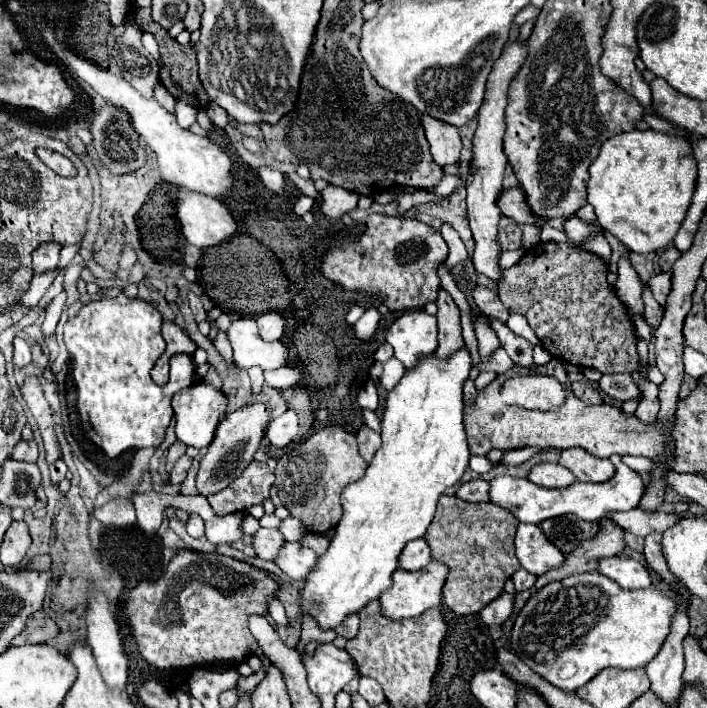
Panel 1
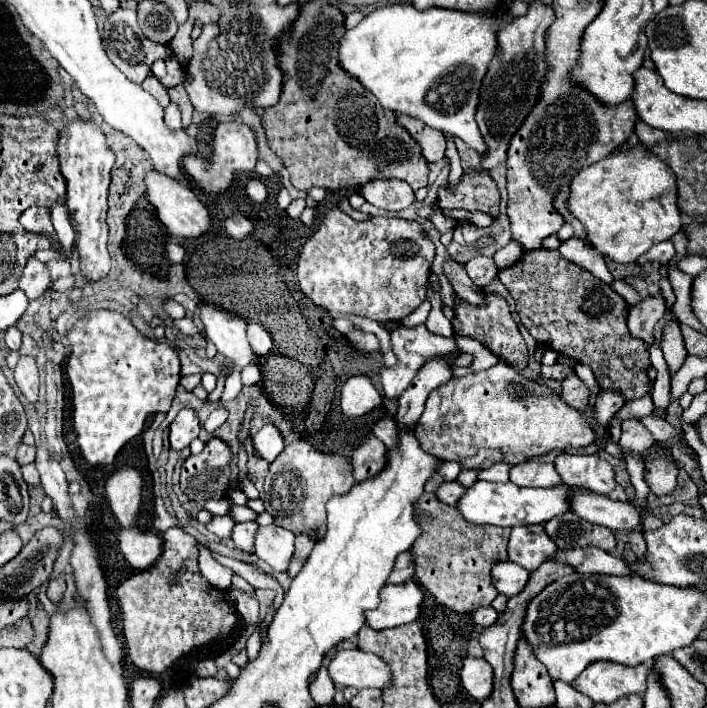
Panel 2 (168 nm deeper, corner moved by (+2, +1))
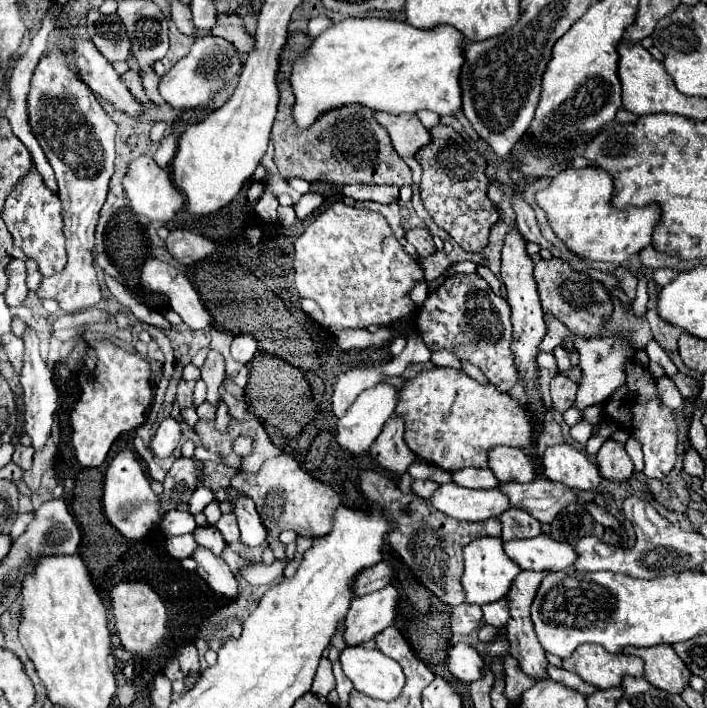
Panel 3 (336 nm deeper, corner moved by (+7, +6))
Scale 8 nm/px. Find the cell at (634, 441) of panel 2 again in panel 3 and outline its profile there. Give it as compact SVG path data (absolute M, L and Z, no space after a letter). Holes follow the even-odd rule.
M611 438L597 452L597 464L601 476L611 480L627 480L633 472L633 462L625 450L625 444Z

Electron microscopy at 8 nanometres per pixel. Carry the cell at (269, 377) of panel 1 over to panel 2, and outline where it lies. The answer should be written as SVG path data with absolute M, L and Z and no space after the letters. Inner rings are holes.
M259 363L247 366L241 373L242 382L244 385L258 384L260 382L261 375Z

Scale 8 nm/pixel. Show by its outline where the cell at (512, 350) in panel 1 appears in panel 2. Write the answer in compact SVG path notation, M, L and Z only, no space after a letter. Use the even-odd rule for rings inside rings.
M486 293L486 303L482 305L472 305L466 303L464 299L458 299L458 295L454 295L454 319L452 319L452 329L454 335L462 335L462 337L472 337L478 339L484 347L488 347L500 361L508 363L510 367L522 371L526 369L528 363L528 349L524 343L524 337L510 313L508 301L502 295L496 293Z

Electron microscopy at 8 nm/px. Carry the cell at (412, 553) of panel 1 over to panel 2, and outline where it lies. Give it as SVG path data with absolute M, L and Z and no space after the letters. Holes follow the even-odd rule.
M402 553L398 555L396 563L394 563L394 573L390 573L390 579L386 581L388 585L398 585L404 583L406 579L410 579L414 575L414 561L410 553Z

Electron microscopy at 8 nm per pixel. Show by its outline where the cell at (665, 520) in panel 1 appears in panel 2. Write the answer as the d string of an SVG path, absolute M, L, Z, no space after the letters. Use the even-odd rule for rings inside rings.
M582 487L572 489L570 509L578 517L596 525L604 525L612 531L632 531L640 521L638 511L630 503L612 501L606 495L596 495Z

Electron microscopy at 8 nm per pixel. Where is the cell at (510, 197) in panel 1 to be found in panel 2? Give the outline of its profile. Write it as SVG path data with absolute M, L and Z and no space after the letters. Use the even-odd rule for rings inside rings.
M472 171L464 173L454 187L450 185L440 187L438 205L442 209L470 209L470 211L478 209L496 219L500 193L494 179L486 171Z

